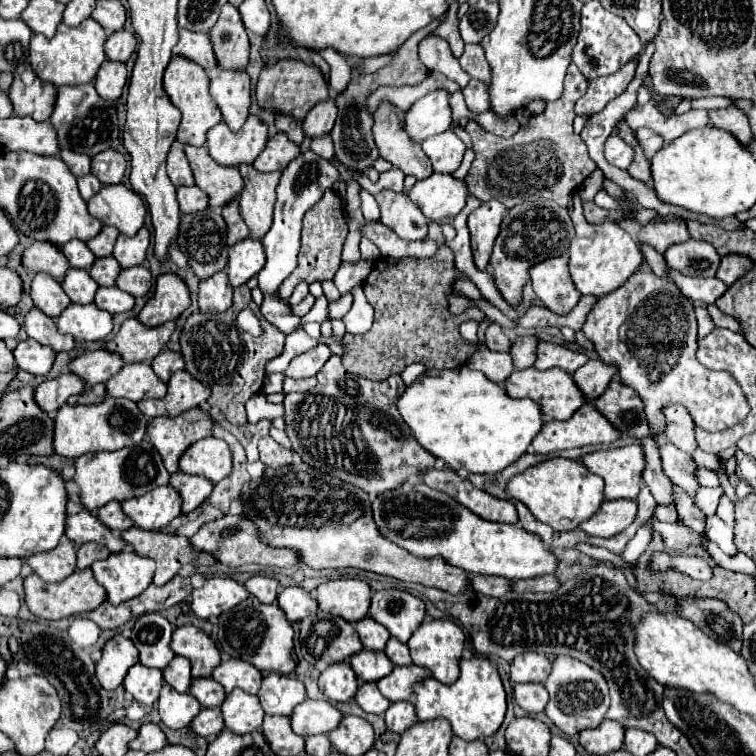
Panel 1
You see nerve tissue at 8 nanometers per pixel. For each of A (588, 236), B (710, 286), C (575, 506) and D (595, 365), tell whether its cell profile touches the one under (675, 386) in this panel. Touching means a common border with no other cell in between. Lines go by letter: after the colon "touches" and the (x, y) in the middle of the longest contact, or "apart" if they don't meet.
A: touches (620, 285)
B: touches (680, 289)
C: apart
D: touches (609, 366)

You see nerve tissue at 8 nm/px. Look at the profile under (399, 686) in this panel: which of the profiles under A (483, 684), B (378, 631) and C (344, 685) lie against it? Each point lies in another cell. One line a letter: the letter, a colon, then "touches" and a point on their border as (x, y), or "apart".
A: touches (413, 691)
B: apart
C: apart

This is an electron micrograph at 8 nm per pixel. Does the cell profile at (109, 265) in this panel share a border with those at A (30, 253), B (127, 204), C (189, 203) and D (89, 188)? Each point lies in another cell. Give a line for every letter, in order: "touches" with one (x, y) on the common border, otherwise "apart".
A: apart
B: apart
C: apart
D: apart

